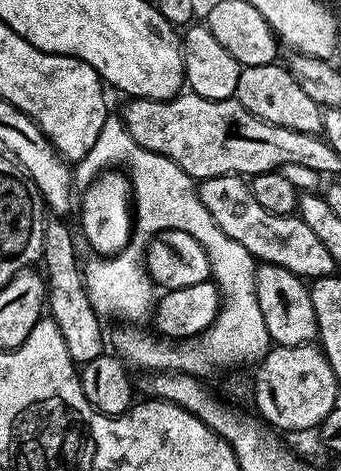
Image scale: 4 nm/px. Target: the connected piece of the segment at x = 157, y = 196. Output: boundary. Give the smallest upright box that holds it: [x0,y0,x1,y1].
[73,117,257,325]

